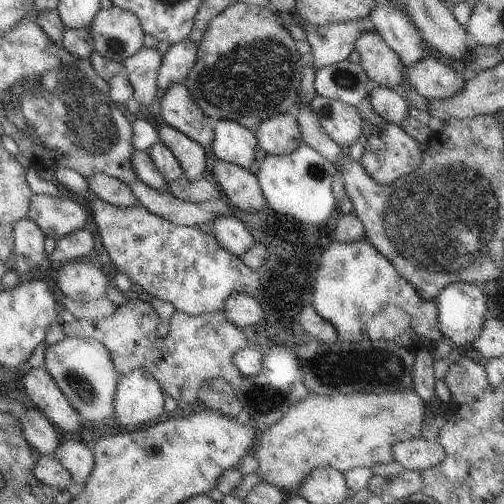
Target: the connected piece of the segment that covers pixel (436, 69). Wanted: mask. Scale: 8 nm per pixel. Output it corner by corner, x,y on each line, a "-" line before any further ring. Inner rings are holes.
428,55
405,68
405,80
427,100
447,99
460,92
465,76
442,61

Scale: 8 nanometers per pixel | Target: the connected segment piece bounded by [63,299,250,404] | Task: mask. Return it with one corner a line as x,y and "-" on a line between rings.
128,301
120,305
119,309
110,317
105,319
76,319
74,322
64,323
63,331
66,337
94,339
101,342
109,351
112,362
120,376
130,372
133,368
147,368
154,378
160,383
163,392
167,392
184,404
200,404
197,396
200,385
206,379
212,377
225,378
233,387
238,390
243,374
232,362
233,354
241,348
250,346
242,328
234,326
224,314
224,311
207,312
206,314
191,315
187,312
176,311
170,317
170,330
166,336
158,336
160,326
160,315
152,307
152,303
141,301

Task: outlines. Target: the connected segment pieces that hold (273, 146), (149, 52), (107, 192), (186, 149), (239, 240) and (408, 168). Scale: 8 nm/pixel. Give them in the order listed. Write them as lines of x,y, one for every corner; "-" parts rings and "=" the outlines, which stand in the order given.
292,111
265,120
255,135
261,154
289,155
304,144
299,122
=
156,47
142,48
127,58
124,72
134,87
134,98
144,106
149,105
158,92
158,71
163,55
=
96,173
87,178
90,188
103,200
120,208
141,206
133,190
117,178
=
168,123
158,128
159,140
162,141
178,160
183,176
195,181
202,177
206,170
206,150
=
218,215
208,224
207,230
224,250
237,257
255,243
252,235
234,215
=
387,121
372,127
361,157
364,170
378,183
392,184
395,180
414,172
423,161
423,152
417,140
410,137
400,125

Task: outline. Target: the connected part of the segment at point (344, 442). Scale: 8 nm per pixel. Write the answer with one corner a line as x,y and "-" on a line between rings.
413,386
385,393
336,393
333,396
312,393
292,406
278,423
259,434
253,453
260,462
257,473
263,476
263,481
275,484
291,495
297,492
301,480
314,468
331,466
345,473
356,467
370,469
382,463
391,463
394,461
394,445
421,436
424,415
428,414
428,410
428,403
422,400

